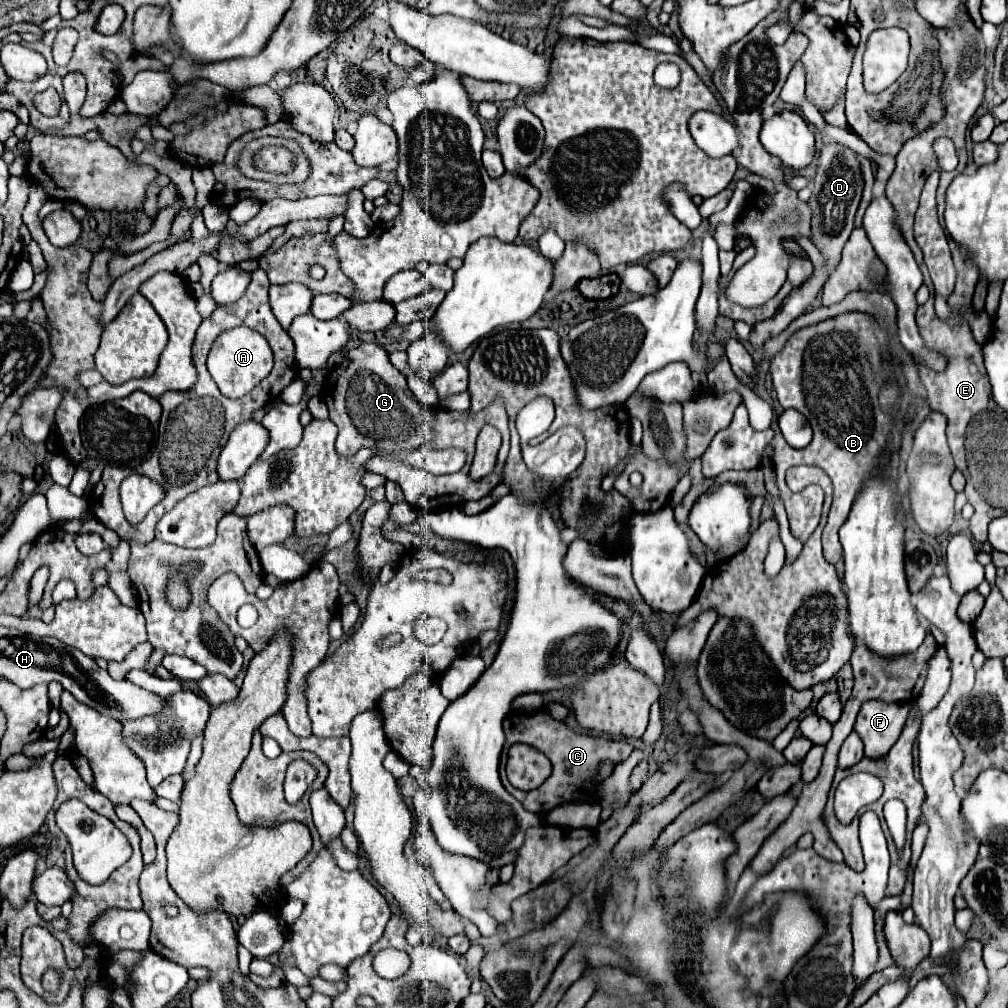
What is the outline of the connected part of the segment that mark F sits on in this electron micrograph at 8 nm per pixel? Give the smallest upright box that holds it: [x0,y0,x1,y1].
[854,700,912,758]

